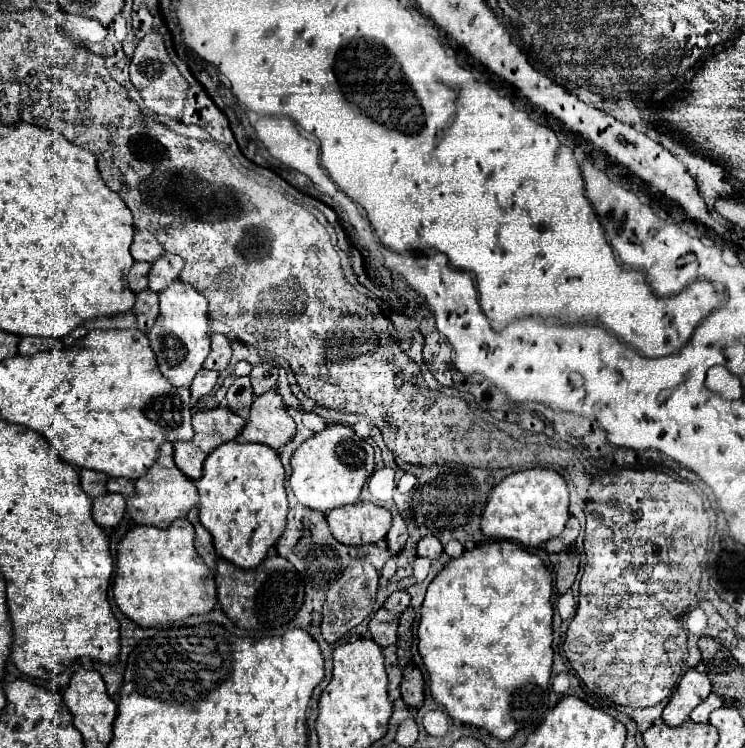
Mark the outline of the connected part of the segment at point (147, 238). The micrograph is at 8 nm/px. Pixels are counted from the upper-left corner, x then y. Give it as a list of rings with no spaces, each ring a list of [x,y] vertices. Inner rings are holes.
[[[136,230],[130,252],[132,252],[134,260],[138,260],[138,262],[156,262],[158,258],[162,258],[164,248],[160,246],[160,242],[150,232]]]

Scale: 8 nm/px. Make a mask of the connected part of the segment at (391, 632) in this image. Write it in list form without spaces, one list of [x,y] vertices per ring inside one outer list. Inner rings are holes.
[[[380,608],[380,610],[372,616],[368,630],[370,630],[370,634],[372,634],[372,640],[378,642],[378,646],[386,648],[386,646],[390,646],[390,644],[396,642],[398,616],[390,614],[386,608]]]

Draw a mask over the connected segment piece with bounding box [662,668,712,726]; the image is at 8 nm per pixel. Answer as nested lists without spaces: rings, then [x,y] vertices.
[[[694,668],[688,670],[680,678],[674,694],[670,696],[670,702],[666,704],[666,708],[662,712],[662,720],[668,726],[682,724],[690,716],[690,712],[708,698],[710,692],[712,692],[712,688],[710,688],[708,676]]]

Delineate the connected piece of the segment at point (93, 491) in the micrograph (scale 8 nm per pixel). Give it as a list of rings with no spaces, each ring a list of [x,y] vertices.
[[[80,470],[80,480],[82,480],[82,490],[86,494],[90,494],[90,498],[96,498],[96,496],[102,496],[106,494],[106,480],[108,476],[102,474],[102,472],[96,472],[96,470]]]

